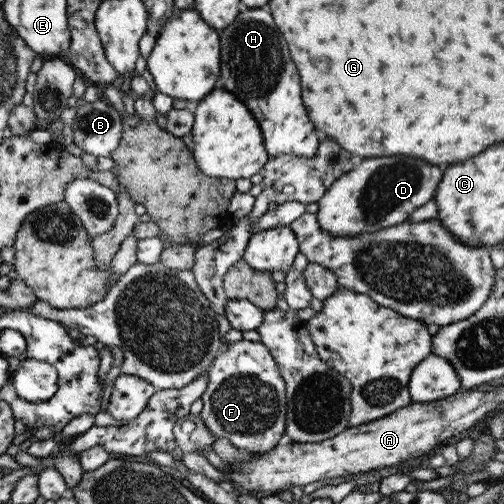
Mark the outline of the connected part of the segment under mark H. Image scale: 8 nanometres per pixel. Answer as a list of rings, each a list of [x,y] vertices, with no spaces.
[[[268,7],[243,8],[220,32],[222,86],[244,100],[259,122],[269,156],[293,154],[312,158],[319,140],[314,123],[300,98],[300,76],[290,60],[288,44],[276,30]]]

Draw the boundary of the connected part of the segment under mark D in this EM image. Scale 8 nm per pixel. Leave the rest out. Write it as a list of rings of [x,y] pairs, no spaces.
[[[410,156],[358,159],[355,167],[339,176],[318,201],[321,228],[332,236],[358,236],[360,233],[396,226],[435,197],[442,170],[434,164]]]

